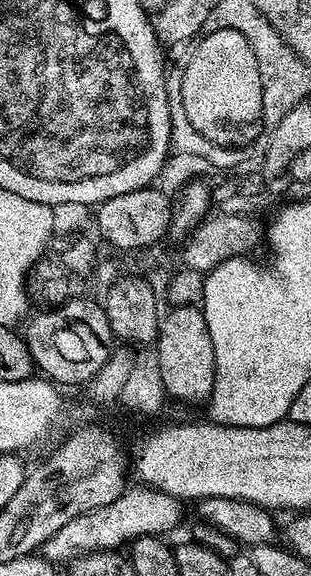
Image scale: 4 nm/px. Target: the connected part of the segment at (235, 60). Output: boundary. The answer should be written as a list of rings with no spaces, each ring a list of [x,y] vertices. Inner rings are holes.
[[[215,27],[208,36],[203,35],[199,39],[199,46],[192,58],[187,60],[186,67],[191,71],[199,70],[208,72],[208,80],[204,82],[206,88],[202,88],[202,82],[192,80],[192,107],[187,114],[190,124],[193,125],[202,136],[222,147],[243,149],[252,143],[264,130],[263,125],[263,88],[261,70],[258,68],[257,54],[252,50],[250,42],[242,32],[232,27]]]

